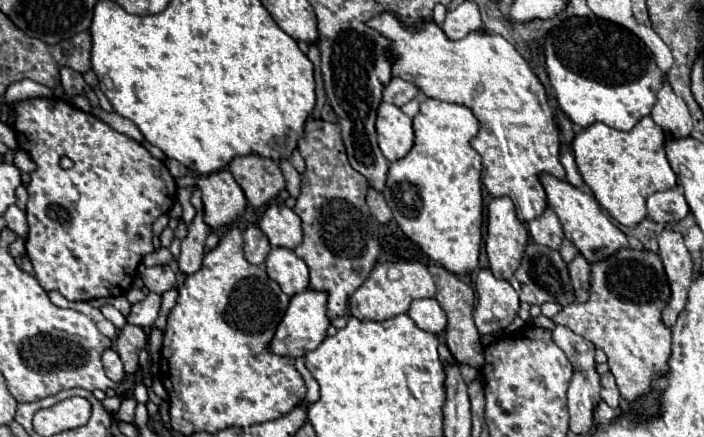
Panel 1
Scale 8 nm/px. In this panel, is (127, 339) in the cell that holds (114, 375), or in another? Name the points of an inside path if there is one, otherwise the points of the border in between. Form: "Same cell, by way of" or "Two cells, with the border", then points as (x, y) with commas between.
Two cells, with the border (113, 348), (119, 354), (119, 357), (123, 362), (126, 374)

